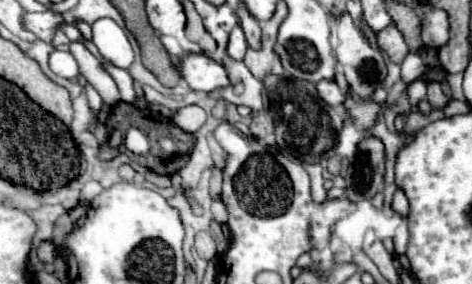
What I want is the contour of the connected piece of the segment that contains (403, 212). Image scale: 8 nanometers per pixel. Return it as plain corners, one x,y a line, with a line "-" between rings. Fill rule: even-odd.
401,189
395,191
395,195
393,195
393,203
391,203
391,209
393,209
395,213
399,213
401,217
407,217
407,215
409,215
409,203
407,203
407,197
403,195

